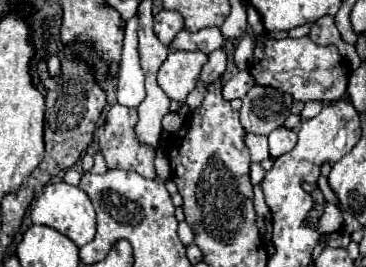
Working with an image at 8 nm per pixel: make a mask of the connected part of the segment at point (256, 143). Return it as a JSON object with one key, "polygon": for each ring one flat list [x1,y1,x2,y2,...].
{"polygon":[[246,133,244,135,244,143,250,149,252,155,252,163,260,163,264,159,270,157,268,153,268,139,264,135,254,135,254,133]]}

